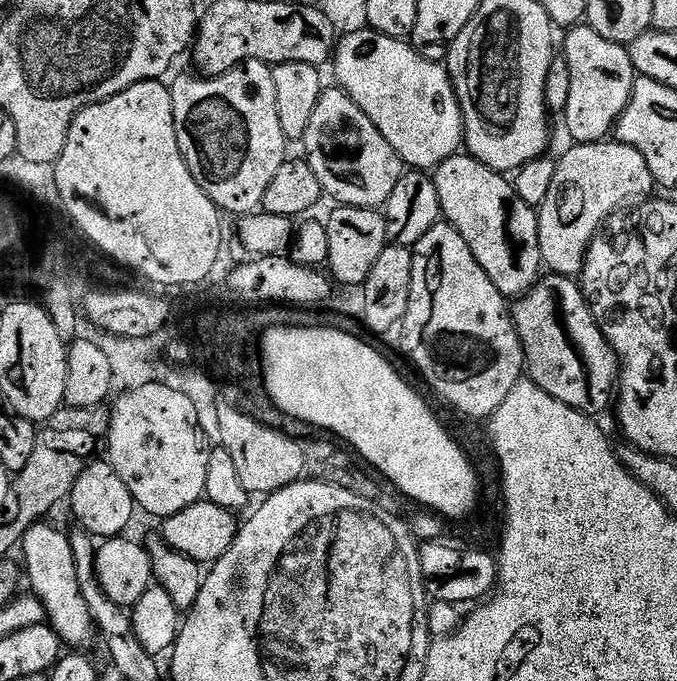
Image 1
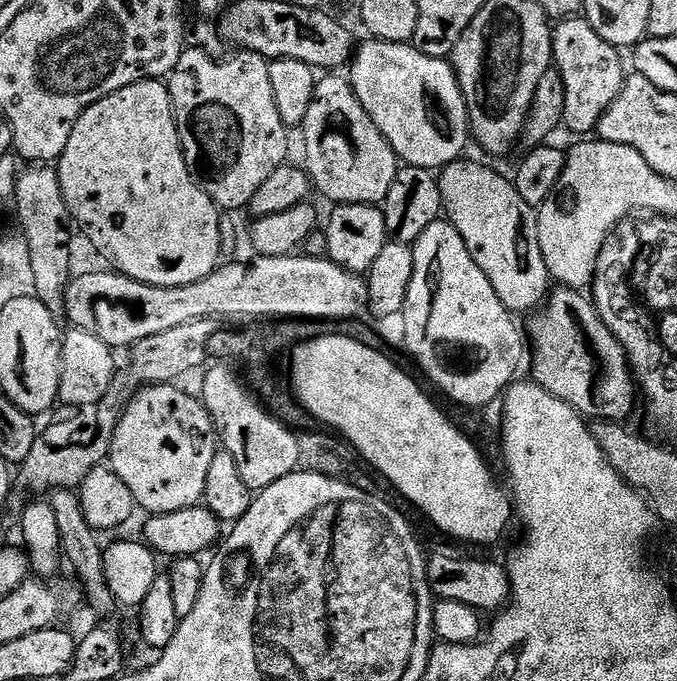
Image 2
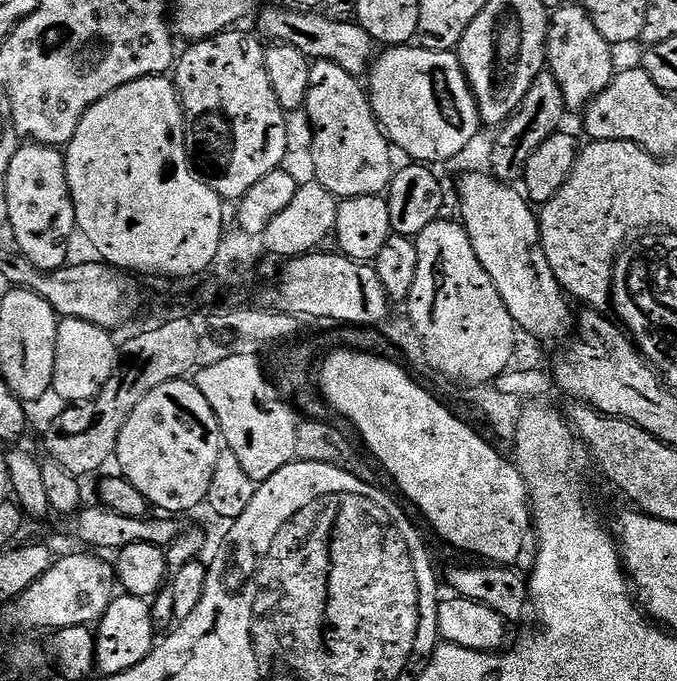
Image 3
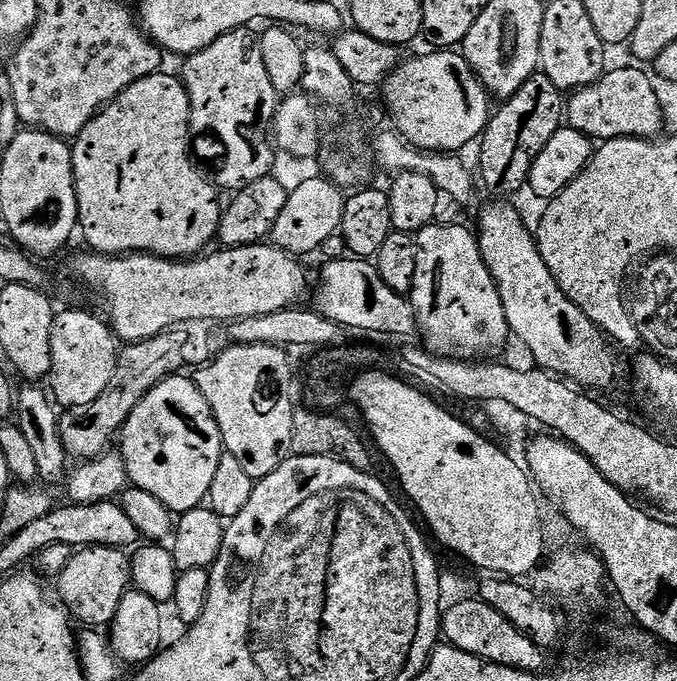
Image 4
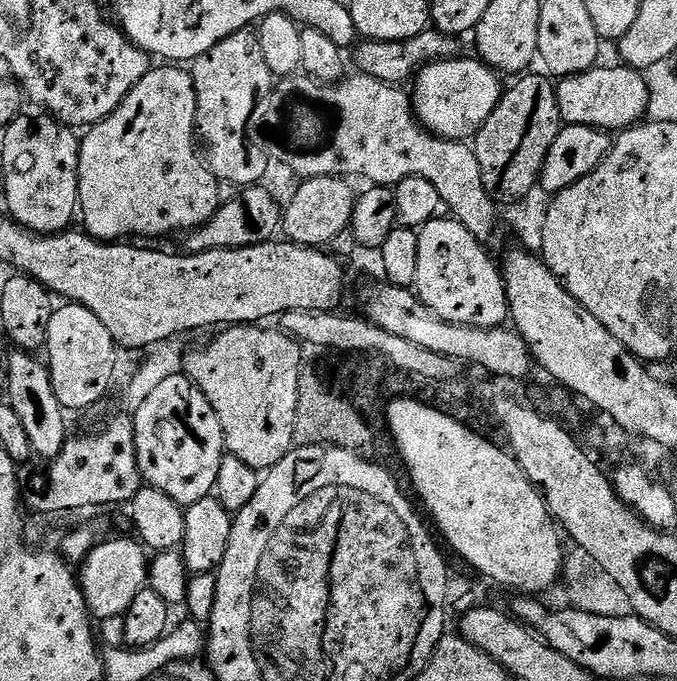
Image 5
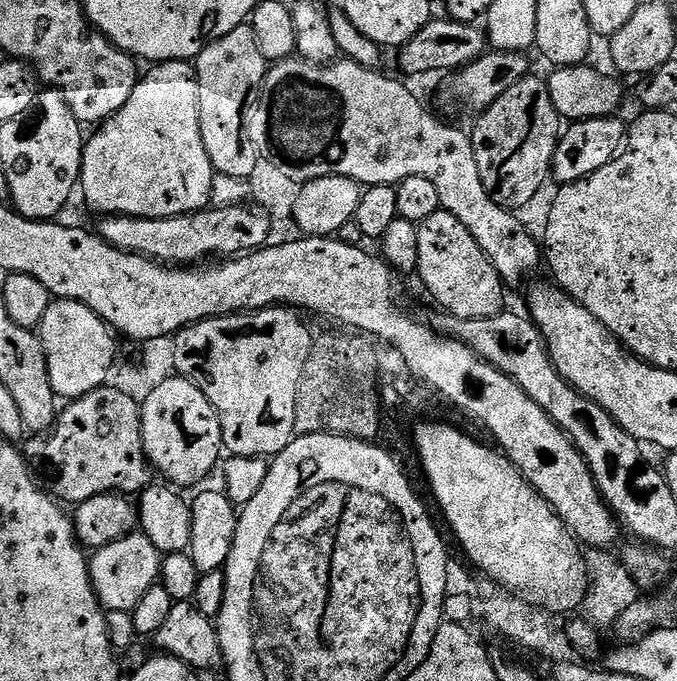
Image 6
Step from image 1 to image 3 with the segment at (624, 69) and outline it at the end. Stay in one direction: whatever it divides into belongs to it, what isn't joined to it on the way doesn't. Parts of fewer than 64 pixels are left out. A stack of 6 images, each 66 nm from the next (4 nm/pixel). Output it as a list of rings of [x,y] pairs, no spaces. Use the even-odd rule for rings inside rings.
[[[565,3],[563,8],[557,8],[551,13],[548,21],[546,68],[547,71],[554,74],[554,78],[558,78],[558,86],[562,86],[564,106],[569,113],[576,111],[576,113],[579,113],[581,110],[587,108],[588,103],[595,96],[602,94],[602,90],[606,90],[606,86],[611,82],[614,75],[612,52],[614,52],[613,45],[608,44],[606,38],[602,38],[602,34],[598,34],[598,26],[594,26],[590,14],[579,3]]]

